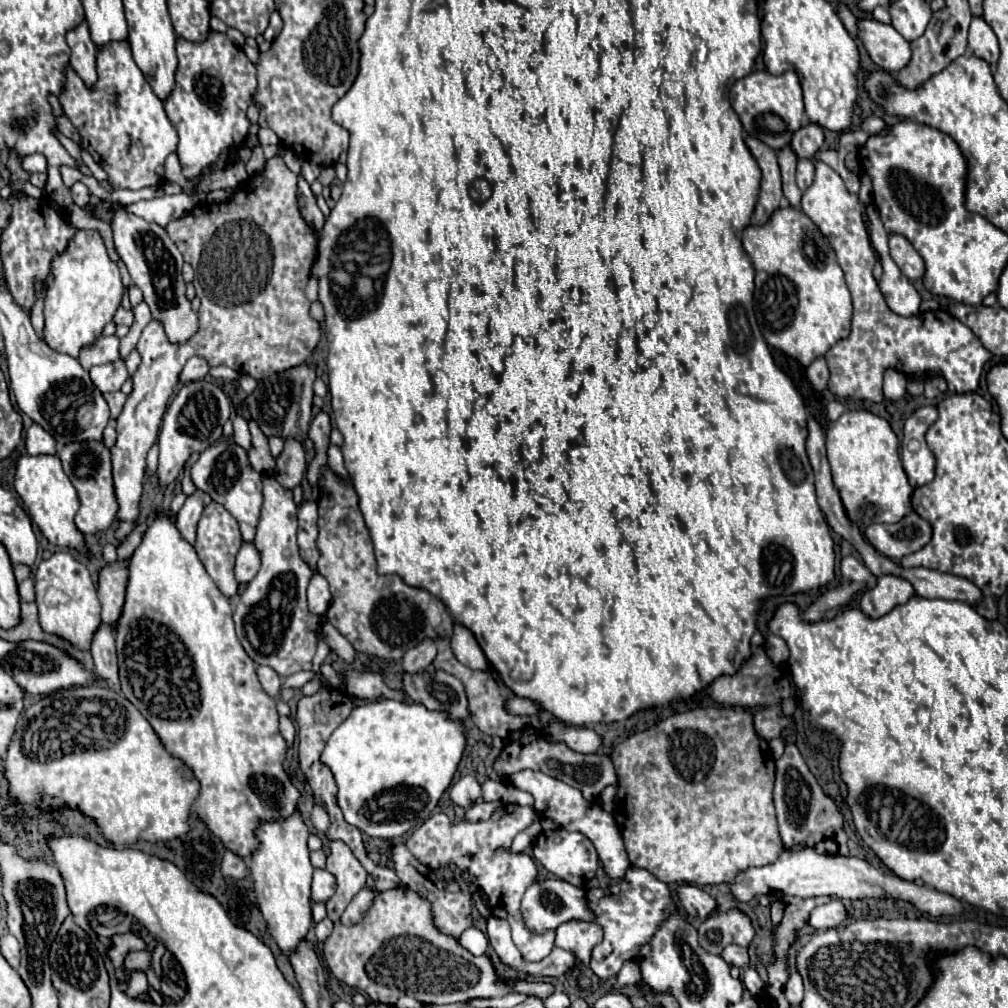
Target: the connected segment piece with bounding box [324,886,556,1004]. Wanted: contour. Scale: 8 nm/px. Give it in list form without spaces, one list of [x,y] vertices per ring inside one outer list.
[[[408,886],[378,892],[360,924],[334,924],[332,936],[324,942],[324,958],[330,972],[334,972],[340,982],[384,1004],[396,1004],[404,994],[422,1004],[454,1004],[474,998],[500,998],[512,992],[548,998],[556,990],[554,984],[544,980],[500,980],[490,956],[474,956],[462,948],[456,938],[442,934],[434,926],[432,904]]]

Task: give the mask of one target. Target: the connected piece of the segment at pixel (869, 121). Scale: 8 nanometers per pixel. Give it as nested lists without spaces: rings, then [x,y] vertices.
[[[868,116],[868,118],[862,122],[860,128],[862,128],[864,132],[868,132],[868,134],[878,134],[884,126],[886,126],[886,124],[884,124],[882,118],[878,118],[878,116]]]

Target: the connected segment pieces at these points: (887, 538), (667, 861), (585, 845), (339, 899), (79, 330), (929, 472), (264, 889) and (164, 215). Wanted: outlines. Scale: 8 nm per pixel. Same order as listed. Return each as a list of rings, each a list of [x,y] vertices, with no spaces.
[[[910,512],[896,524],[870,524],[864,536],[880,554],[900,560],[930,542],[932,526],[916,512]]]
[[[696,706],[686,712],[676,712],[668,716],[666,720],[658,720],[654,726],[650,726],[644,732],[636,732],[624,742],[620,742],[612,754],[610,754],[616,774],[618,774],[618,796],[616,796],[616,806],[614,806],[614,818],[618,822],[620,834],[624,838],[624,846],[628,852],[628,858],[632,864],[652,870],[662,882],[668,884],[678,884],[678,882],[692,882],[698,886],[708,886],[708,884],[722,884],[722,882],[732,882],[738,872],[754,868],[754,866],[768,866],[776,862],[776,858],[782,854],[784,846],[780,842],[778,826],[776,826],[776,812],[774,812],[774,802],[772,802],[772,788],[774,788],[774,758],[770,752],[770,746],[766,740],[762,740],[754,726],[752,726],[752,714],[748,710],[732,710],[732,708],[722,708],[722,706]]]
[[[564,828],[540,832],[538,838],[534,840],[532,856],[548,872],[552,872],[558,878],[564,878],[566,882],[572,882],[578,888],[586,888],[590,884],[590,880],[596,876],[596,868],[598,868],[598,854],[596,854],[596,848],[592,846],[592,842],[584,834],[568,832]]]
[[[330,840],[328,846],[330,846],[330,856],[326,870],[336,876],[338,890],[326,902],[326,908],[328,908],[328,918],[332,922],[338,922],[340,914],[344,912],[344,906],[348,906],[348,902],[366,886],[368,872],[362,868],[358,858],[342,840]]]
[[[78,230],[68,242],[66,250],[50,264],[44,298],[44,342],[56,350],[78,358],[78,352],[88,342],[94,342],[102,328],[112,322],[112,314],[120,306],[124,292],[118,266],[108,256],[104,240],[96,230]]]
[[[922,406],[916,412],[912,412],[904,422],[900,458],[902,458],[902,466],[912,488],[926,486],[934,478],[934,456],[924,442],[924,434],[928,426],[932,424],[930,414],[938,414],[936,408]]]
[[[296,810],[284,820],[266,822],[260,820],[256,828],[256,840],[258,846],[250,854],[248,868],[254,878],[254,890],[258,898],[260,912],[264,920],[268,922],[268,928],[276,940],[276,944],[282,948],[286,956],[296,948],[296,944],[306,936],[310,922],[312,922],[312,910],[310,910],[310,882],[312,882],[312,864],[310,864],[310,850],[306,846],[306,840],[310,836],[308,826],[304,824],[300,812]]]
[[[180,192],[180,194],[174,194],[174,196],[140,200],[136,204],[124,206],[124,210],[132,212],[136,216],[142,216],[148,222],[156,222],[160,226],[166,226],[168,222],[188,214],[194,208],[194,204],[196,204],[196,196]]]

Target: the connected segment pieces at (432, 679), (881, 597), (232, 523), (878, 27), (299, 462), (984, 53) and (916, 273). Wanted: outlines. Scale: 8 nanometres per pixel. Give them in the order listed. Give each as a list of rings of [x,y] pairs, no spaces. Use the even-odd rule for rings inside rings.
[[[430,666],[420,674],[402,672],[402,682],[408,698],[424,704],[428,710],[446,710],[452,718],[468,718],[468,700],[458,678]]]
[[[884,574],[884,576],[878,576],[874,588],[862,594],[860,608],[872,618],[880,618],[880,614],[886,614],[888,610],[892,610],[892,606],[906,602],[912,594],[914,594],[914,588],[908,580],[894,574]]]
[[[210,502],[204,508],[204,514],[198,522],[196,552],[198,552],[198,558],[202,560],[206,572],[210,574],[210,578],[216,582],[218,590],[228,598],[234,598],[238,594],[240,584],[236,582],[236,576],[234,576],[234,558],[236,558],[236,552],[240,550],[242,542],[244,540],[240,536],[236,518],[232,518],[232,514],[228,514],[228,510],[224,510],[224,506],[220,506],[218,502]]]
[[[858,18],[858,38],[878,68],[898,72],[908,62],[910,44],[890,26],[874,18]]]
[[[288,436],[284,450],[282,450],[282,454],[278,456],[276,462],[278,462],[276,480],[282,486],[294,488],[296,484],[302,482],[304,472],[306,472],[306,460],[304,460],[304,448],[296,438]]]
[[[974,16],[968,32],[968,48],[978,58],[984,58],[988,64],[996,64],[1000,58],[1000,48],[994,30],[986,24],[982,16]]]
[[[890,236],[890,254],[896,266],[904,272],[910,282],[924,278],[924,262],[922,256],[914,250],[914,246],[904,236]]]

